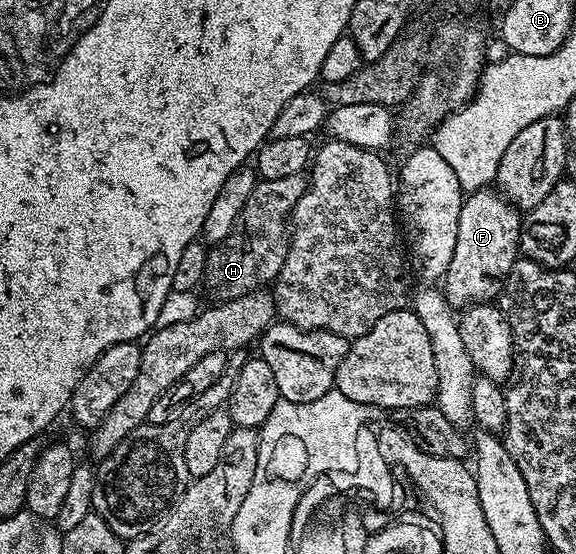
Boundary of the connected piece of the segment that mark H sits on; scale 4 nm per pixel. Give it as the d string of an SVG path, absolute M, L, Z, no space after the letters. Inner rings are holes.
M303 174L277 177L274 181L260 179L256 182L254 193L250 193L240 214L238 230L209 250L202 287L213 295L213 300L246 297L246 293L275 284L286 261L292 210L294 205L298 205L305 186Z

